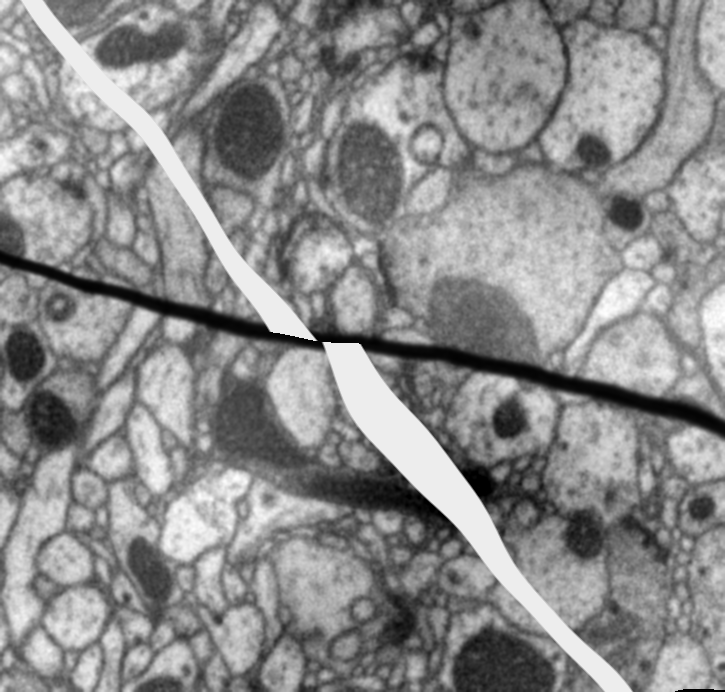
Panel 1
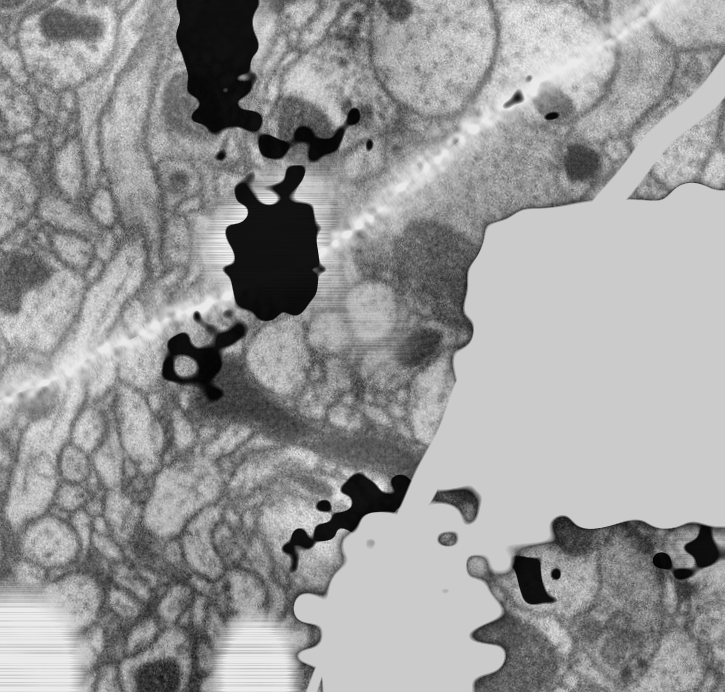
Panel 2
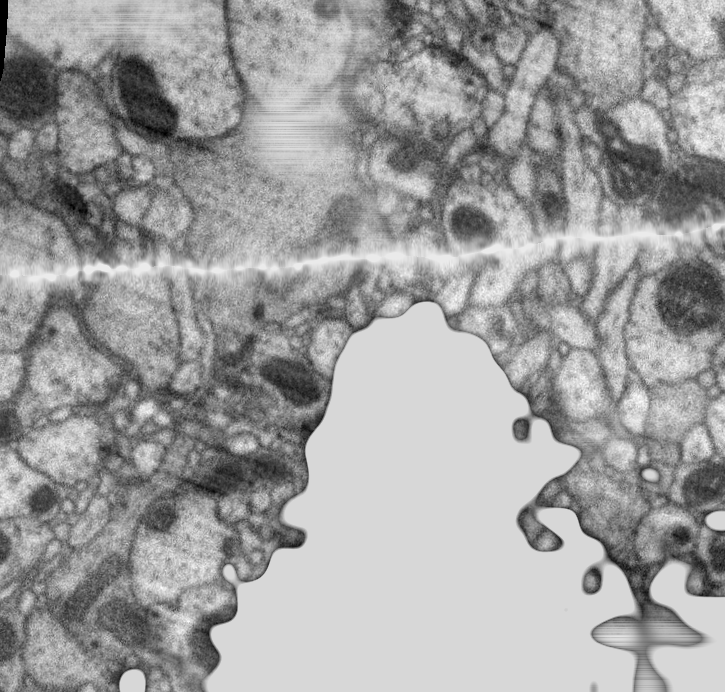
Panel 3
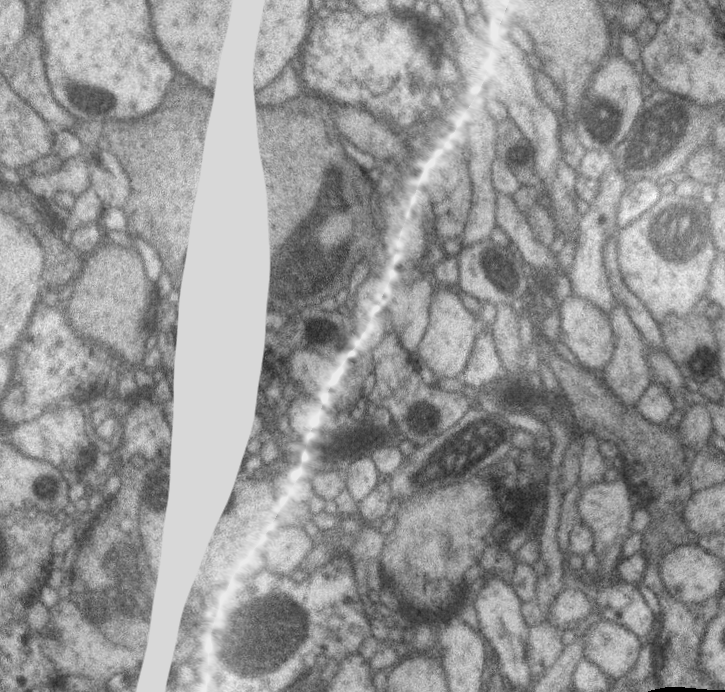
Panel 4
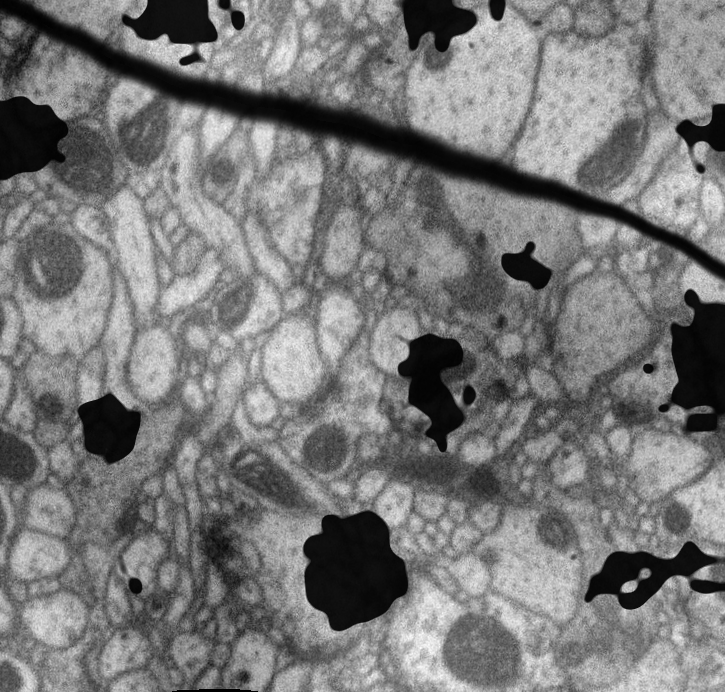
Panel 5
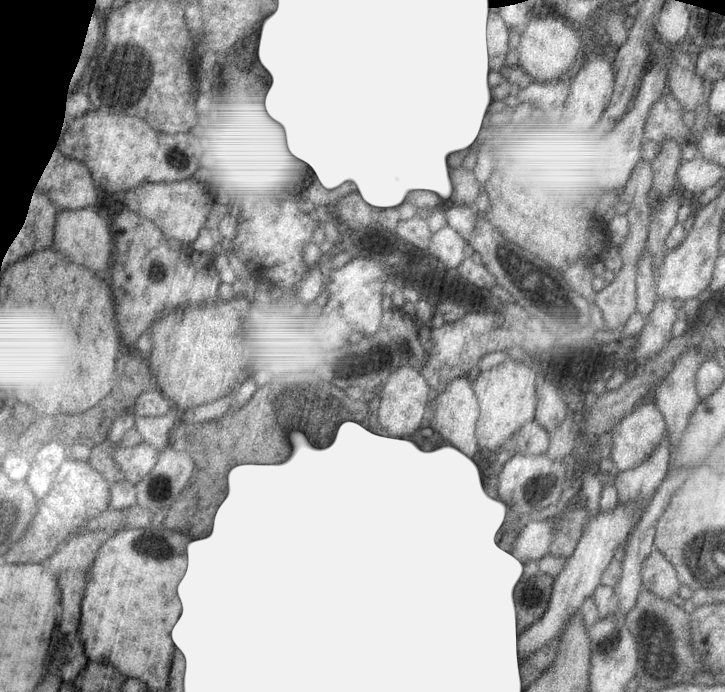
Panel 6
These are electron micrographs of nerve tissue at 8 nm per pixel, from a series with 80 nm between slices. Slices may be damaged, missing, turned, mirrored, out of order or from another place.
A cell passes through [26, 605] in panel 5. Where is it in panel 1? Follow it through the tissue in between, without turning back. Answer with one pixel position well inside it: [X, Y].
[76, 618]

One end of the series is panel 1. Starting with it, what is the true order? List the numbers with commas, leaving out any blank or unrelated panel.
1, 2, 6, 4, 5, 3

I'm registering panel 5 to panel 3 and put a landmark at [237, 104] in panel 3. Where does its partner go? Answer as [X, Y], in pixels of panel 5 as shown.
[514, 158]

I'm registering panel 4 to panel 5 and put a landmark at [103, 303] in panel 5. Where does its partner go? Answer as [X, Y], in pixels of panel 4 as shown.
[634, 268]

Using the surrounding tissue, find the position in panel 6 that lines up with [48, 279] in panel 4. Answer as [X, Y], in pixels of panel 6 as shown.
[127, 361]

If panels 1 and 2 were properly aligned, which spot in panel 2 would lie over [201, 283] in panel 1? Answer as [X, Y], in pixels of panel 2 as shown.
[168, 240]

